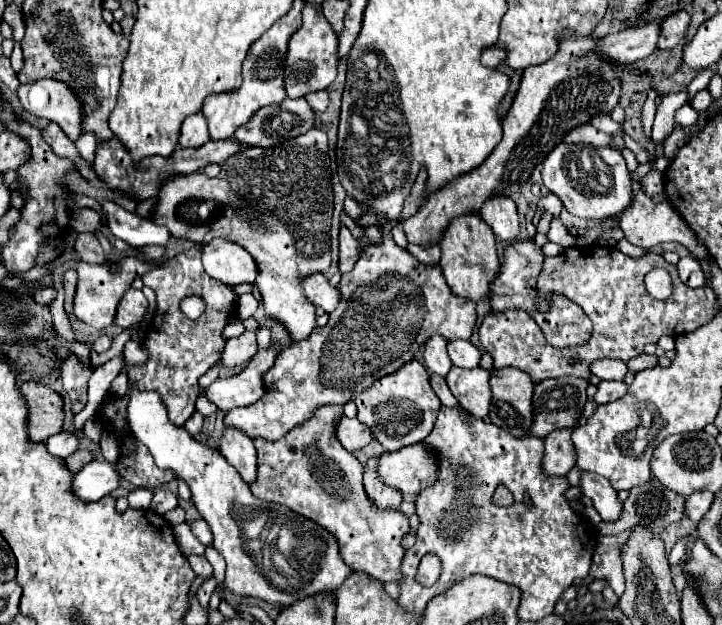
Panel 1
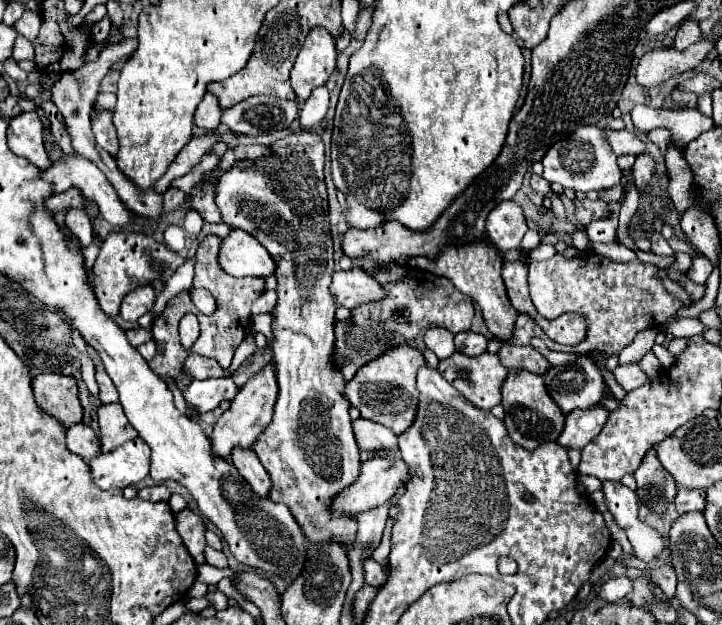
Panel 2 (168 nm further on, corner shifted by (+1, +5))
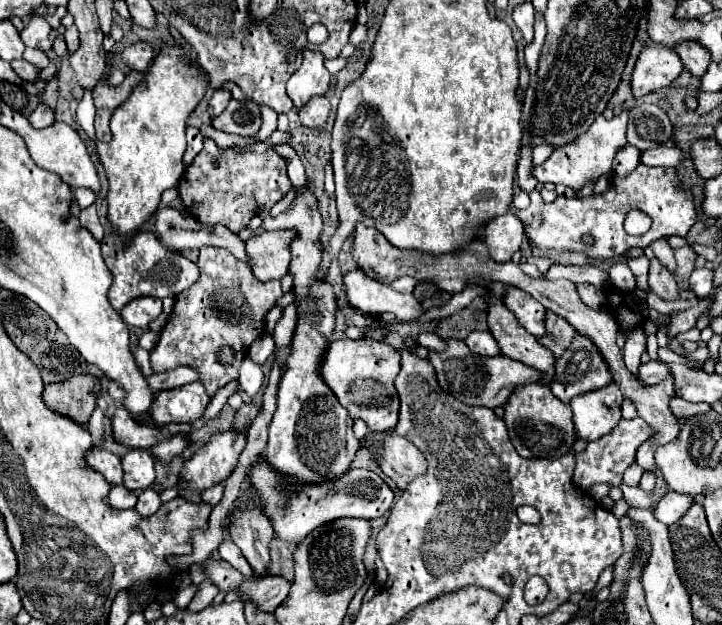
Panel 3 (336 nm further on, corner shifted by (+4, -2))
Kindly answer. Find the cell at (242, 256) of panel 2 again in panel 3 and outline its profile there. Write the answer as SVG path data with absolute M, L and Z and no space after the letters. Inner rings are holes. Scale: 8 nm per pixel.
M283 229L247 239L249 267L259 281L281 279L287 275L291 263L289 245L297 239L297 235L299 233L295 229Z

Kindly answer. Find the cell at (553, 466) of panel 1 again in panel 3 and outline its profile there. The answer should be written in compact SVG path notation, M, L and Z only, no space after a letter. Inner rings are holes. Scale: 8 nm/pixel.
M609 383L601 389L573 397L569 407L573 411L577 437L595 441L613 431L613 427L621 419L621 401L623 395L617 383Z

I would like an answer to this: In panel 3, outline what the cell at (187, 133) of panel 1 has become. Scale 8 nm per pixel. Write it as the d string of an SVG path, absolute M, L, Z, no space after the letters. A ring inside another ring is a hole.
M217 89L217 91L213 93L211 101L209 101L209 115L217 115L217 113L221 113L221 111L227 107L229 99L231 99L231 93L229 93L229 91L225 91L225 89Z

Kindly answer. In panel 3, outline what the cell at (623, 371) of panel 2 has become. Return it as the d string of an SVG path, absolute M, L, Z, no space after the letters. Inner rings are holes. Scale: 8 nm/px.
M649 361L639 365L639 379L645 381L647 385L661 383L667 377L671 377L671 369L663 361Z

